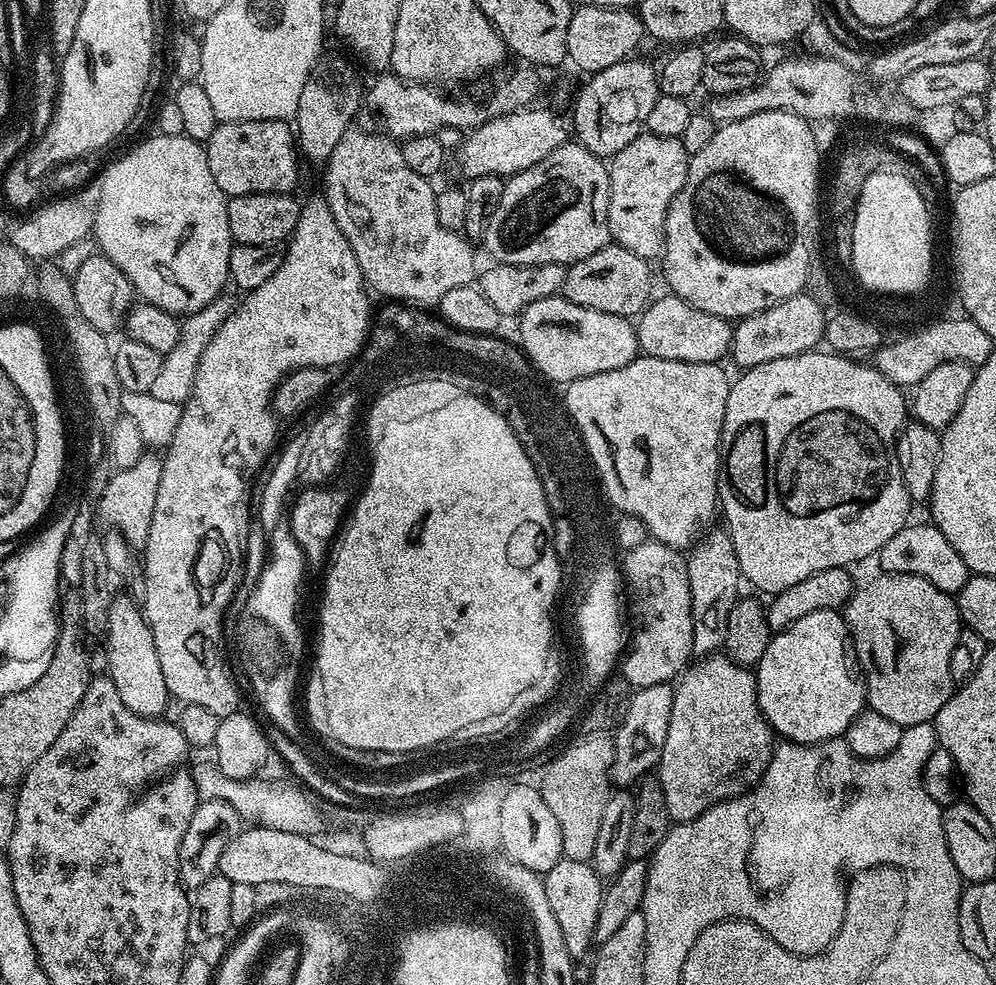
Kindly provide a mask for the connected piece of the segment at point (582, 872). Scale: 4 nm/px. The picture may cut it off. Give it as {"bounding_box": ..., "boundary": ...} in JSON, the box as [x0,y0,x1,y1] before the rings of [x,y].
{"bounding_box":[542,858,605,958],"boundary":[[[561,858],[549,872],[543,873],[542,879],[554,918],[558,918],[558,927],[562,929],[562,938],[566,938],[566,950],[570,950],[572,957],[581,958],[587,954],[588,947],[593,947],[596,939],[598,906],[602,906],[605,890],[602,877],[591,863]]]}

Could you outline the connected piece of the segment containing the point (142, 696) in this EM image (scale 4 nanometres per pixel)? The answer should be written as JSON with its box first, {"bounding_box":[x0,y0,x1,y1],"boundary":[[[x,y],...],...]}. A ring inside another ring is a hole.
{"bounding_box":[106,595,170,718],"boundary":[[[117,595],[110,606],[106,633],[108,640],[108,669],[106,675],[118,686],[122,702],[134,710],[134,714],[149,718],[165,715],[164,707],[170,704],[166,690],[166,678],[162,678],[162,666],[158,662],[158,650],[154,650],[154,634],[144,613],[128,596]]]}

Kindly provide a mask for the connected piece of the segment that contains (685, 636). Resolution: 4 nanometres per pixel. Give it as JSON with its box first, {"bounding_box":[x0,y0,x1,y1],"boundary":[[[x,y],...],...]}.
{"bounding_box":[622,538,694,690],"boundary":[[[649,538],[642,546],[623,553],[622,576],[632,583],[626,588],[627,595],[632,595],[632,605],[626,608],[627,615],[632,615],[632,626],[630,622],[630,639],[622,656],[625,682],[635,690],[675,681],[694,656],[687,559],[677,549]]]}

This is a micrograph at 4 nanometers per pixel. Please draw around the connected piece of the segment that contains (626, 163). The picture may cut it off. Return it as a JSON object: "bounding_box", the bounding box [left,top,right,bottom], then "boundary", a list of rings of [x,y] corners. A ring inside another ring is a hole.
{"bounding_box":[608,131,690,262],"boundary":[[[643,131],[626,150],[608,164],[608,235],[630,254],[652,262],[663,253],[664,231],[670,202],[682,190],[688,173],[690,153],[678,138],[662,138]]]}

